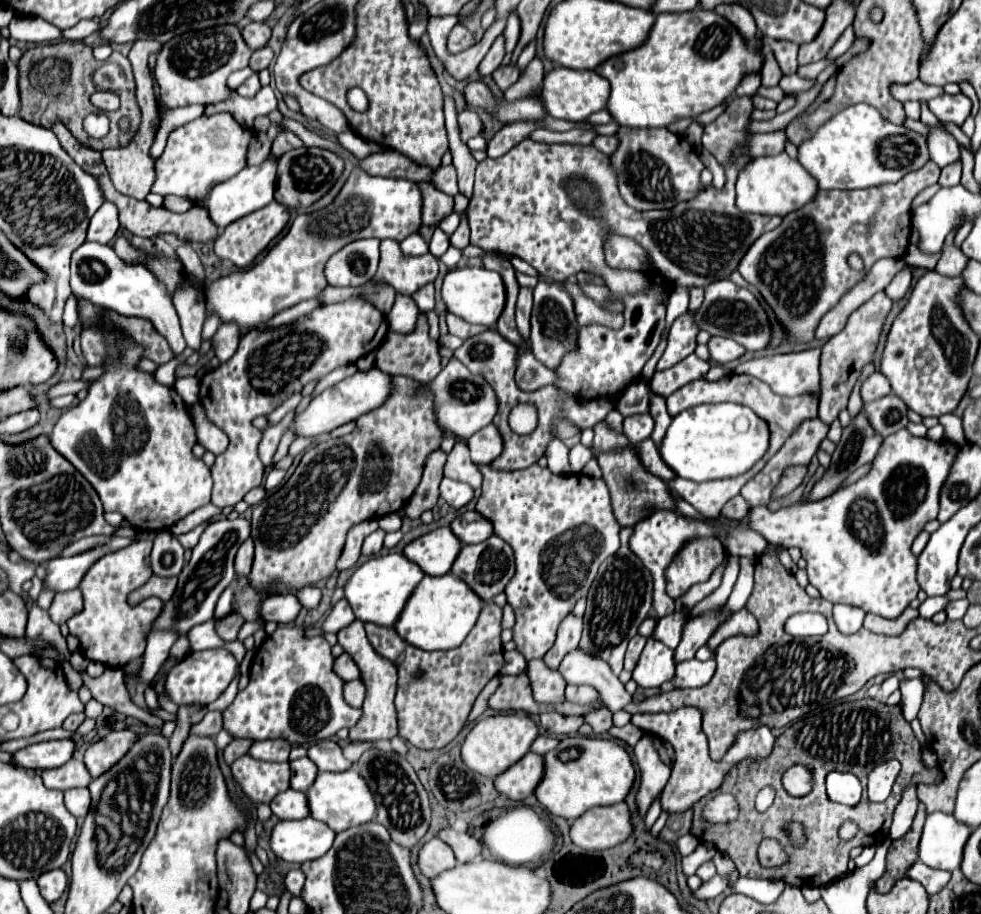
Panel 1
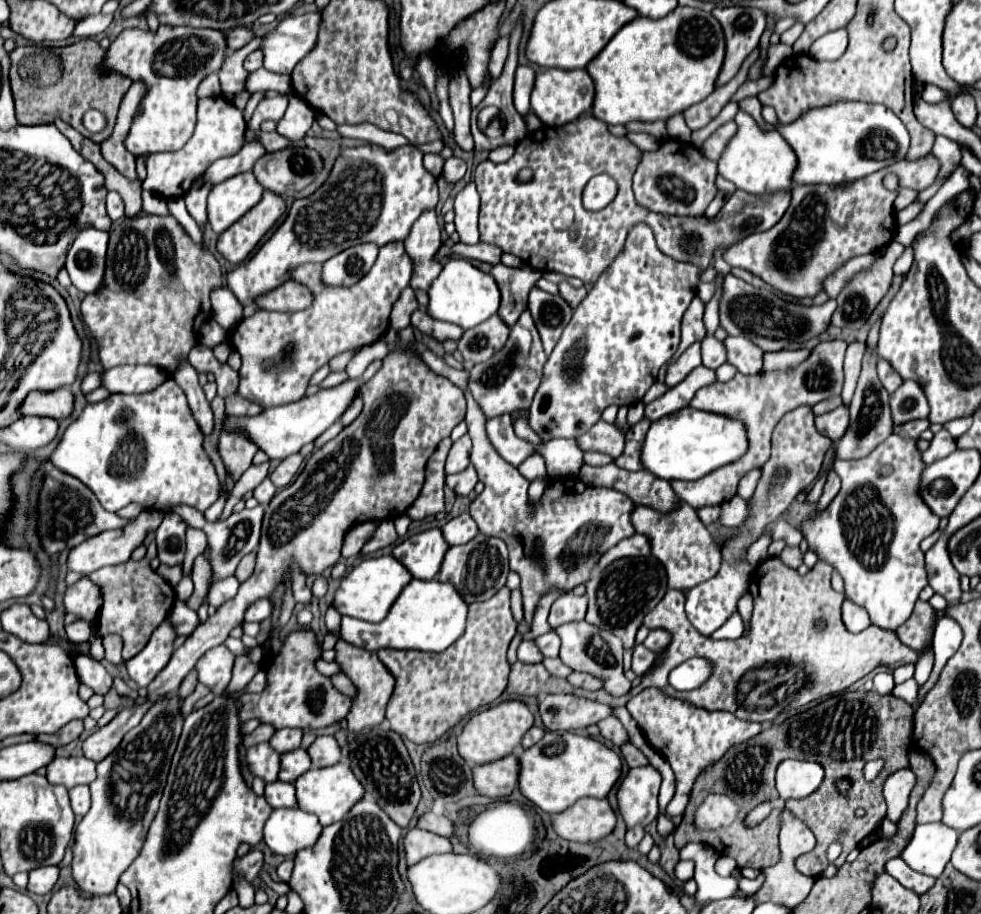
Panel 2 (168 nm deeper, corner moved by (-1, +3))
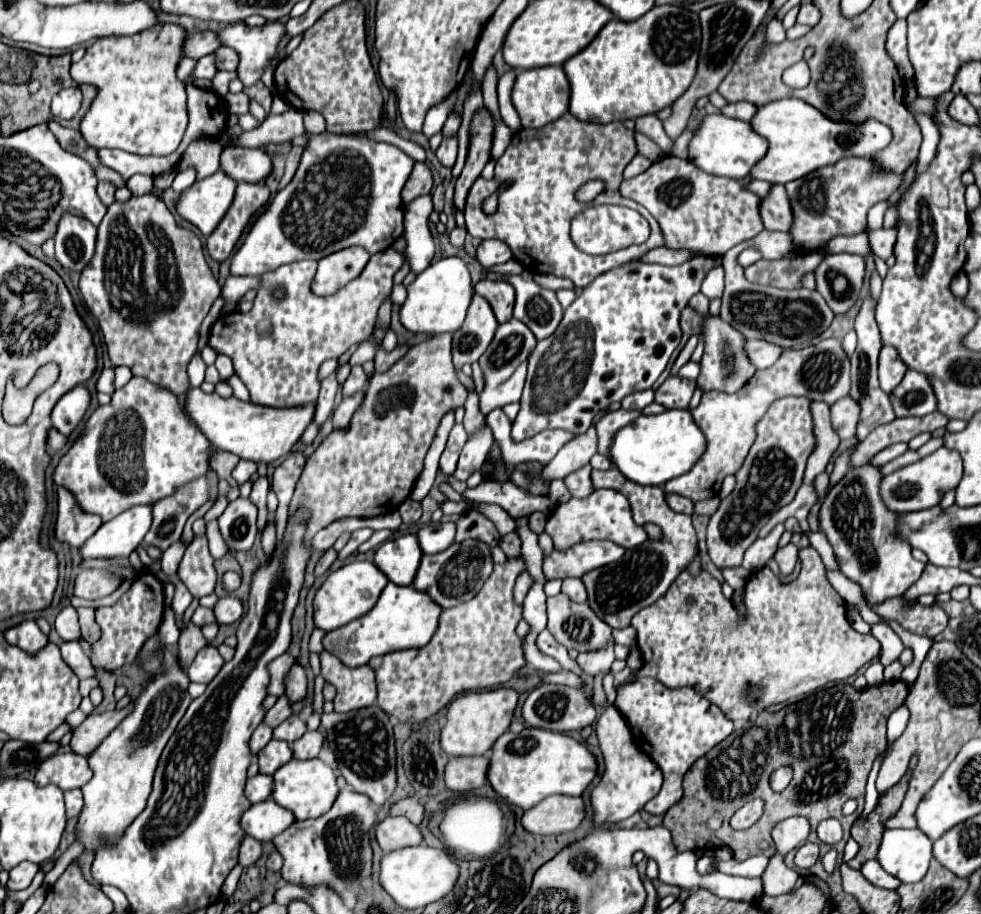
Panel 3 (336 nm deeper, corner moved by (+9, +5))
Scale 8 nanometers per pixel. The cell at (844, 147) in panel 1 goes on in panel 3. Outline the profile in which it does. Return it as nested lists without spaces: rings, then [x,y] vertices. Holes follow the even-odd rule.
[[[779,99],[773,103],[765,103],[757,107],[757,113],[749,121],[749,125],[753,125],[753,131],[757,131],[757,135],[765,137],[769,143],[769,151],[765,153],[765,157],[761,157],[761,161],[757,161],[751,177],[781,185],[799,179],[823,165],[837,163],[841,157],[869,157],[887,147],[891,141],[889,127],[875,119],[869,119],[861,125],[835,123],[801,99]]]

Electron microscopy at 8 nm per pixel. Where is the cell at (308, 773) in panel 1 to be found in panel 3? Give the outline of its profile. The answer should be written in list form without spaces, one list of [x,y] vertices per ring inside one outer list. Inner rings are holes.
[[[269,741],[259,753],[259,773],[263,775],[273,775],[277,771],[277,767],[281,767],[283,763],[289,763],[293,759],[291,747],[285,741]]]

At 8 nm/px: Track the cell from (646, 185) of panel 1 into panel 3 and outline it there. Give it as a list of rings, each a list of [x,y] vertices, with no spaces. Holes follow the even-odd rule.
[[[671,155],[661,157],[645,173],[621,183],[619,191],[641,203],[659,223],[667,249],[687,249],[703,257],[721,257],[731,247],[753,239],[765,227],[759,215],[761,199],[747,189],[751,179],[725,179],[709,175],[689,163]]]

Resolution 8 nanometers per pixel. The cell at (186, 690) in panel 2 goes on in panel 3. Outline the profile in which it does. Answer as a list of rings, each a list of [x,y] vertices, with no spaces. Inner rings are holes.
[[[189,621],[187,627],[181,631],[179,645],[177,645],[177,655],[179,655],[179,663],[181,663],[181,667],[187,669],[187,667],[193,663],[197,651],[203,649],[205,645],[207,645],[207,639],[203,637],[201,629],[199,629],[193,621]]]

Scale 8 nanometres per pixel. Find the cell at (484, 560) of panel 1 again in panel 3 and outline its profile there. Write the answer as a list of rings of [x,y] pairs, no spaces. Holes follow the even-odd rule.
[[[467,539],[463,543],[453,543],[449,549],[437,555],[423,555],[413,587],[417,587],[417,591],[425,591],[427,595],[431,595],[431,599],[439,607],[449,609],[473,599],[483,587],[485,579],[491,575],[491,571],[493,571],[491,549],[485,543]]]

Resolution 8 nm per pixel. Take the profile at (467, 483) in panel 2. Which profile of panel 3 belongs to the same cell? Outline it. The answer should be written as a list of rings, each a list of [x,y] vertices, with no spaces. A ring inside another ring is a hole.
[[[483,423],[481,431],[473,431],[473,435],[469,435],[469,439],[461,451],[457,471],[453,475],[459,481],[467,481],[473,471],[481,469],[491,445],[493,445],[493,431],[489,431],[489,425]]]

